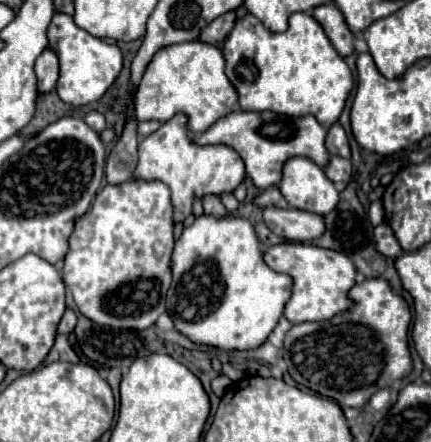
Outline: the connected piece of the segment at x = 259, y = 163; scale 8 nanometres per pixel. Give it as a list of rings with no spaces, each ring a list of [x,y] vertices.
[[[235,110],[219,118],[203,134],[197,134],[193,142],[199,146],[207,146],[207,144],[231,146],[243,158],[245,172],[253,180],[253,184],[265,190],[269,186],[279,184],[281,168],[285,160],[293,156],[305,156],[305,158],[311,158],[317,166],[325,166],[329,160],[329,154],[325,150],[325,134],[327,130],[313,116],[291,118],[291,116],[279,116],[275,112],[239,112]]]

